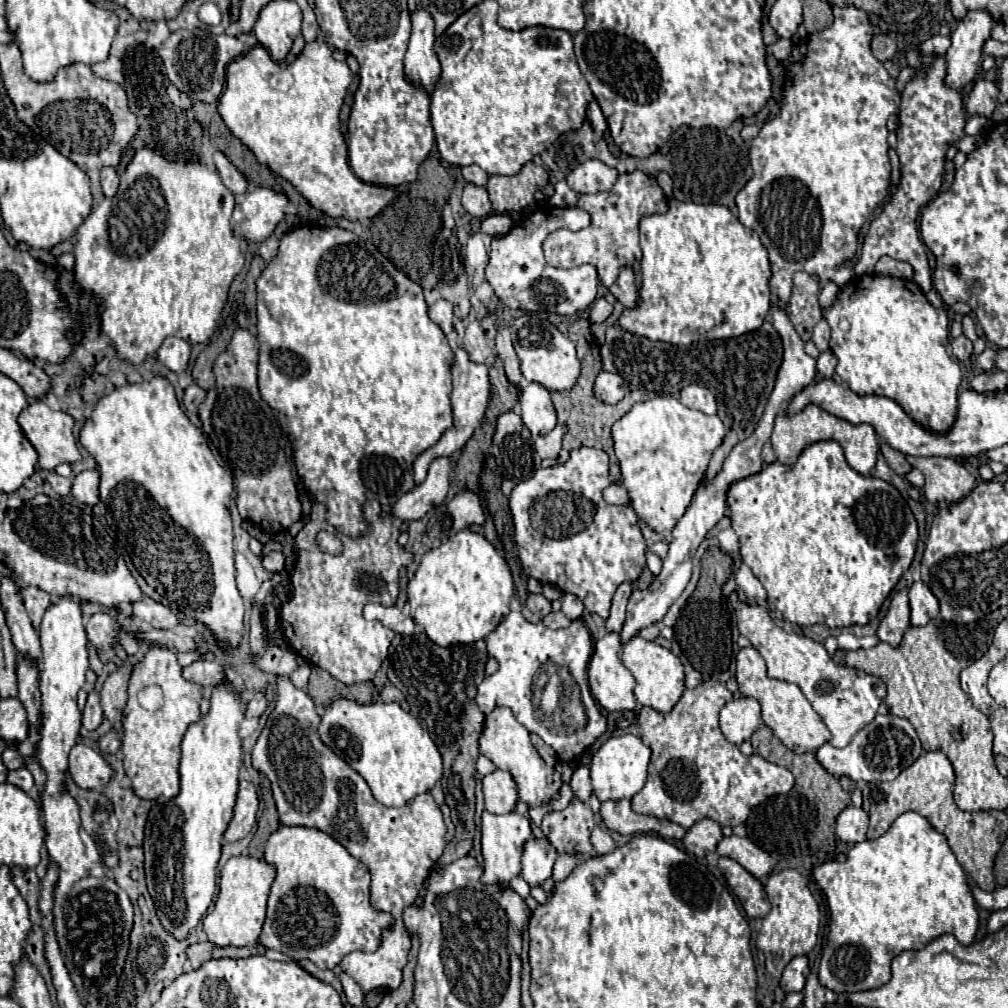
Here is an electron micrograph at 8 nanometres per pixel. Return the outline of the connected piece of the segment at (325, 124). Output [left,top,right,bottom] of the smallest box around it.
[219,41,395,221]

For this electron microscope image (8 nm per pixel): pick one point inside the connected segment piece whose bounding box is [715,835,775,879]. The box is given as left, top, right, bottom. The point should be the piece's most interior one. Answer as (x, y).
(760, 864)

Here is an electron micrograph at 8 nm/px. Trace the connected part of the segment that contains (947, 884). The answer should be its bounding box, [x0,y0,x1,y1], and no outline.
[813,811,979,993]

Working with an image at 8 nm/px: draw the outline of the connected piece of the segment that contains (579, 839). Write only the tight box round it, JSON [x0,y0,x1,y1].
[541,799,597,857]

